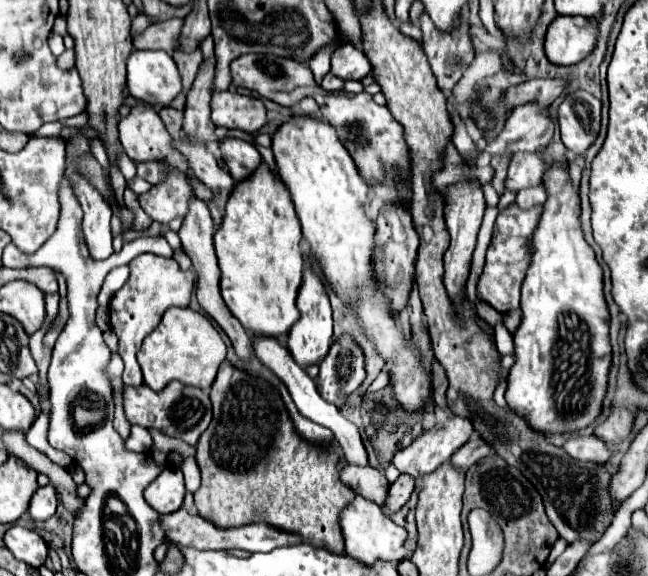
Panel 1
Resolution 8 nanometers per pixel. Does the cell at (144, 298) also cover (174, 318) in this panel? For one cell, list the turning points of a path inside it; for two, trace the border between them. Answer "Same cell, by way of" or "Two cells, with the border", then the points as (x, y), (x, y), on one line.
Two cells, with the border (144, 383), (143, 374), (137, 359), (137, 353), (142, 347), (144, 338), (160, 325), (163, 315), (168, 311), (168, 308), (188, 307)

